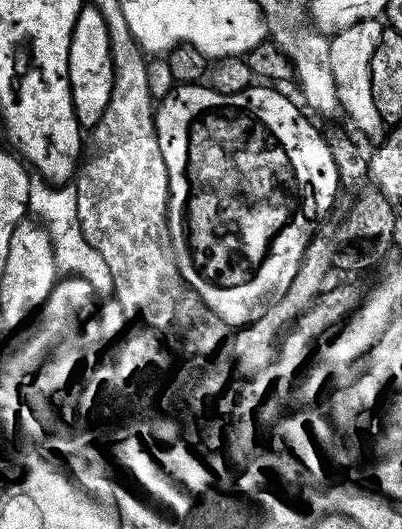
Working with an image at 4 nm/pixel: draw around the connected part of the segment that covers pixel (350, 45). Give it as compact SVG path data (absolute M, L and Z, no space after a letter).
M380 18L363 19L329 39L331 73L335 77L341 111L365 135L377 135L383 130L379 109L375 109L375 97L371 93L371 57L375 57L382 30L383 23Z

